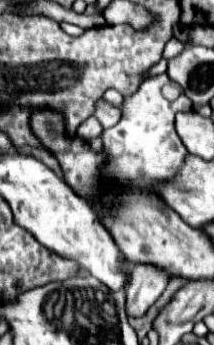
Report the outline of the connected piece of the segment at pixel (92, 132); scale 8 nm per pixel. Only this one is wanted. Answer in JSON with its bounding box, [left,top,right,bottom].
[78,116,102,140]

